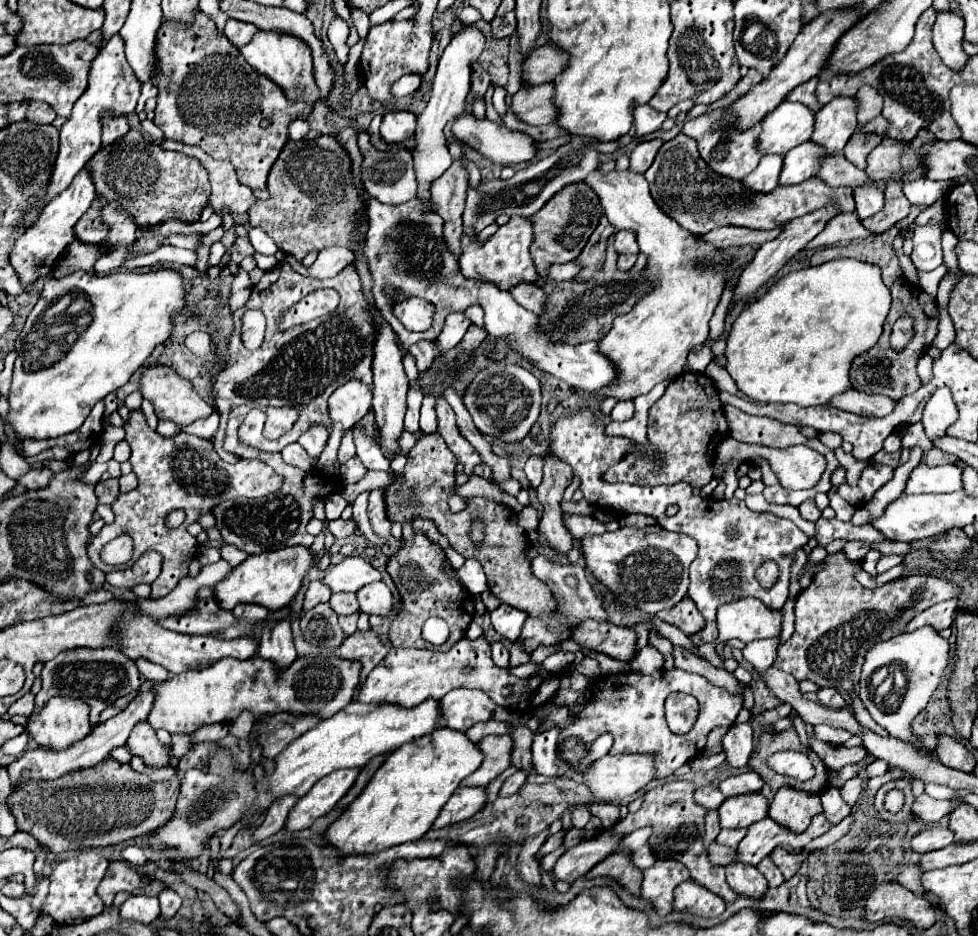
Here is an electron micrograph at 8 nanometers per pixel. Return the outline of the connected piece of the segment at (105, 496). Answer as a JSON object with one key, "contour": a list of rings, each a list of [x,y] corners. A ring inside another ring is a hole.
{"contour":[[[107,479],[107,481],[99,481],[95,485],[95,493],[97,493],[97,499],[99,503],[107,503],[111,505],[117,497],[119,497],[119,479]]]}

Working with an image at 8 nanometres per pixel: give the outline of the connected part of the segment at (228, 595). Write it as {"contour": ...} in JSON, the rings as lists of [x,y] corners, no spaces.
{"contour":[[[303,545],[249,555],[241,565],[233,569],[229,577],[215,585],[215,597],[223,609],[233,609],[237,603],[259,603],[269,611],[277,611],[287,607],[297,597],[303,587],[303,579],[315,565],[317,559],[311,555],[311,549]]]}

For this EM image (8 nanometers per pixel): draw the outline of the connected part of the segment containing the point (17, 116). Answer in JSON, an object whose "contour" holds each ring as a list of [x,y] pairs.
{"contour":[[[25,101],[25,103],[11,103],[7,117],[9,117],[11,121],[21,121],[21,119],[25,119],[27,109],[29,109],[29,101]]]}

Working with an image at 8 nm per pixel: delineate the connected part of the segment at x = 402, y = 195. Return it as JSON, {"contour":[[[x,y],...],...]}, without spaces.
{"contour":[[[363,131],[359,135],[359,147],[365,155],[365,161],[363,161],[363,185],[365,185],[365,191],[375,197],[377,201],[381,203],[389,203],[389,205],[397,205],[397,203],[405,203],[405,201],[411,201],[417,197],[417,177],[413,173],[413,157],[409,151],[401,149],[397,153],[383,153],[383,151],[377,151],[371,143],[369,143],[369,135]]]}

